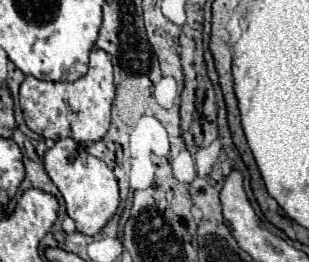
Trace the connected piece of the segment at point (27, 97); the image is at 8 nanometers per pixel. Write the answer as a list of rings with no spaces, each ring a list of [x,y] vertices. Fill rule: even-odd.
[[[93,49],[87,75],[73,83],[41,81],[31,75],[25,77],[25,81],[21,83],[19,105],[23,109],[25,123],[33,133],[53,141],[61,137],[71,137],[77,143],[87,145],[93,141],[101,141],[103,135],[107,133],[113,99],[115,99],[115,85],[113,85],[111,55],[101,49]],[[67,107],[71,107],[71,111]]]

